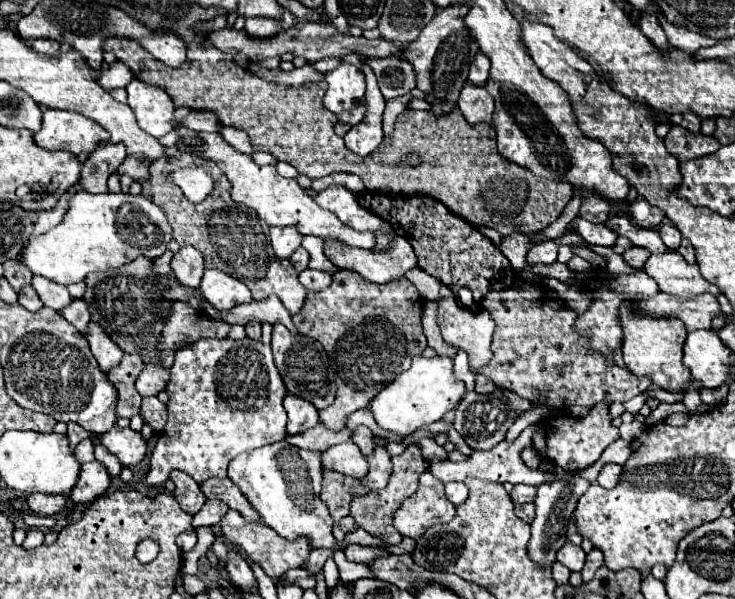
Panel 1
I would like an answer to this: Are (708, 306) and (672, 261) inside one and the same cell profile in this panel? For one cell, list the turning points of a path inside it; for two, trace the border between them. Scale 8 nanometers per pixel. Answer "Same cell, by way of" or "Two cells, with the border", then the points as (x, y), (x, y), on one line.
Two cells, with the border (660, 291), (664, 292), (665, 294), (670, 294), (671, 296), (676, 296), (685, 300), (706, 293), (712, 294), (713, 296), (717, 297)

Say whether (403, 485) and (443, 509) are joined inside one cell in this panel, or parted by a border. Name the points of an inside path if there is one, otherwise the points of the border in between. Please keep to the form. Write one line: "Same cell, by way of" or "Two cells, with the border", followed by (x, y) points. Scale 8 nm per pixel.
Two cells, with the border (402, 537), (393, 526), (393, 516), (401, 507), (401, 504), (417, 492), (421, 474), (429, 470)

